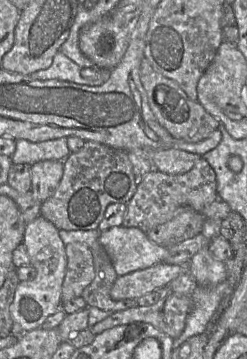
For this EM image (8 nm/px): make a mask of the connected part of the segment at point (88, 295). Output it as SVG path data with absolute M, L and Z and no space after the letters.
M95 242L90 249L93 255L95 277L81 295L87 307L118 312L138 306L136 299L114 300L111 297L110 290L118 277L113 263L100 242Z

